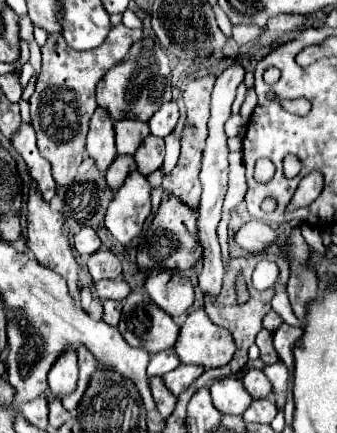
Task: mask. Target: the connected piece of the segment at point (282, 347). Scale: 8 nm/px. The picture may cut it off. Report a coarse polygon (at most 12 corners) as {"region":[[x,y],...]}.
{"region":[[283,324],[273,332],[281,362],[293,370],[293,344],[301,330]]}

